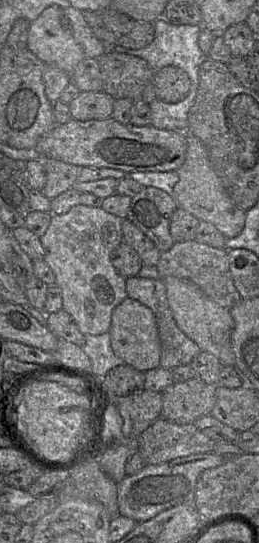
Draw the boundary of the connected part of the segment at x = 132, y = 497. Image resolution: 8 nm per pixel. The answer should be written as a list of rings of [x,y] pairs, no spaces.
[[[213,452],[178,457],[162,464],[146,464],[134,475],[126,475],[117,483],[119,515],[129,517],[137,523],[145,522],[157,514],[179,504],[194,504],[196,482],[201,472],[220,466],[224,459]]]

